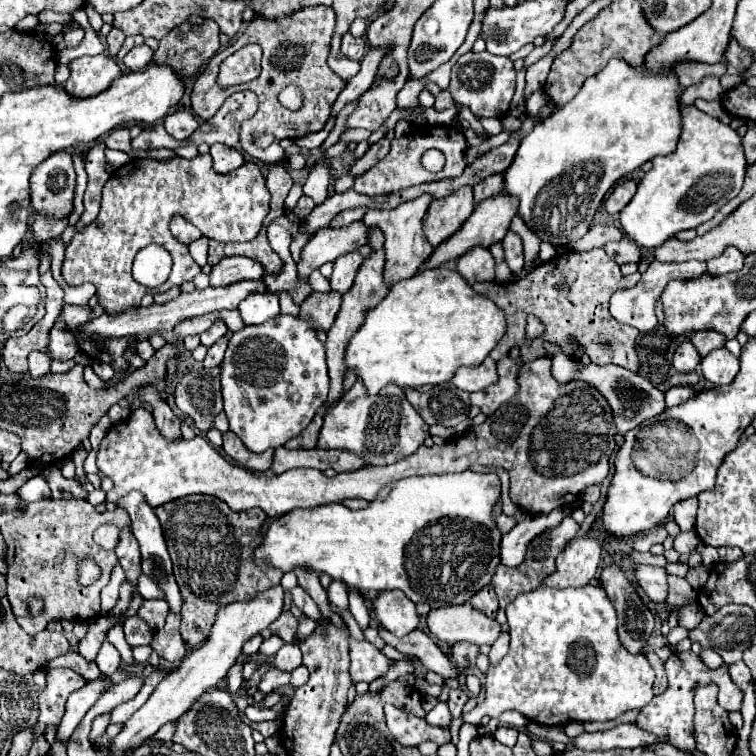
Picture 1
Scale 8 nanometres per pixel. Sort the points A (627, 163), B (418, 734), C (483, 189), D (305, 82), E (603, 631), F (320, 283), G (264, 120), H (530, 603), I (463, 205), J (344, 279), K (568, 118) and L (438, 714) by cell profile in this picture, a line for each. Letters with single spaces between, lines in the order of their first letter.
A K
B
C
D G
E H
F
I
J
L

